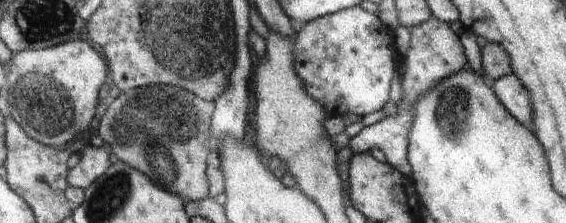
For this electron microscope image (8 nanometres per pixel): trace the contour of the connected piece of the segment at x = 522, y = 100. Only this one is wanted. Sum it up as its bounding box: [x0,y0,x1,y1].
[492,74,532,122]

